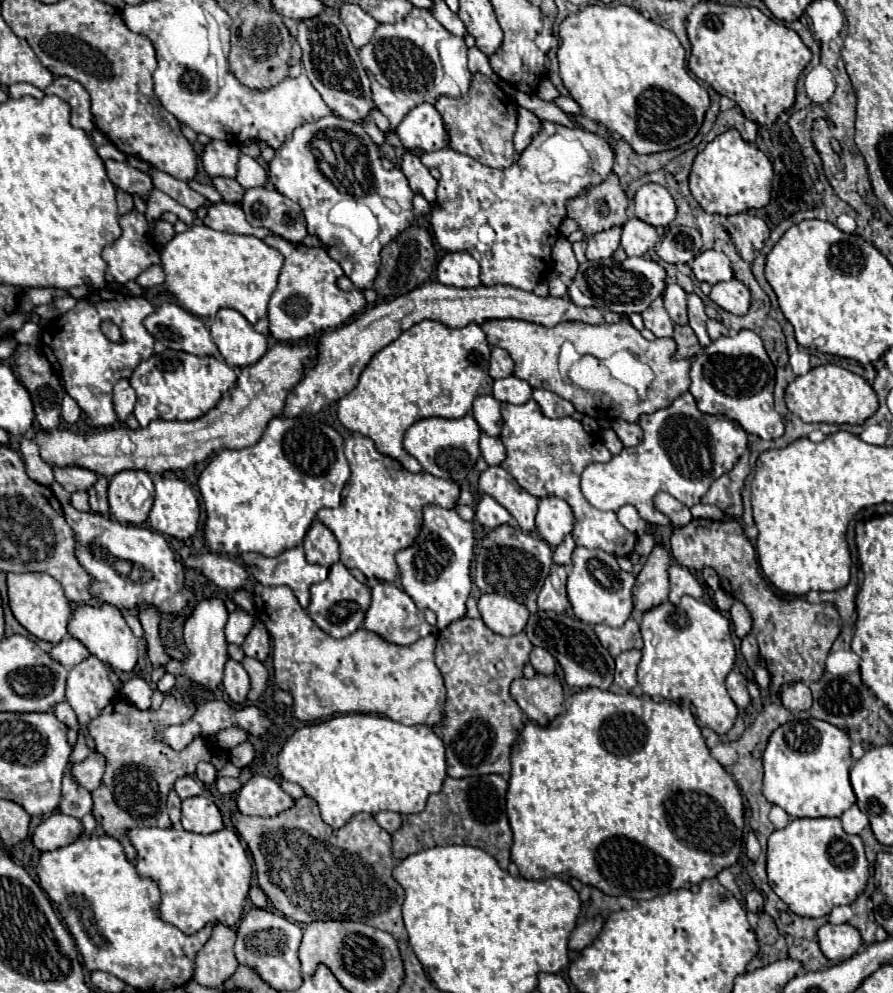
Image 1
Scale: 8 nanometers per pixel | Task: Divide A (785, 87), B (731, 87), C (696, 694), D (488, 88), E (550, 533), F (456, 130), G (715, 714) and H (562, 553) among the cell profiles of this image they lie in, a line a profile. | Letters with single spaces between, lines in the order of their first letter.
A B
C G
D F
E
H

